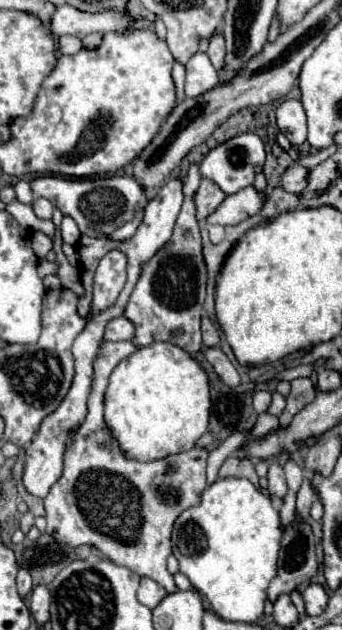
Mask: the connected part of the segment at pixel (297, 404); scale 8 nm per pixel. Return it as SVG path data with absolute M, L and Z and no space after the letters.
M295 378L291 380L291 394L287 396L287 406L283 410L283 414L279 416L281 420L281 428L287 428L293 420L293 416L303 410L313 398L315 398L315 386L311 384L309 378Z

